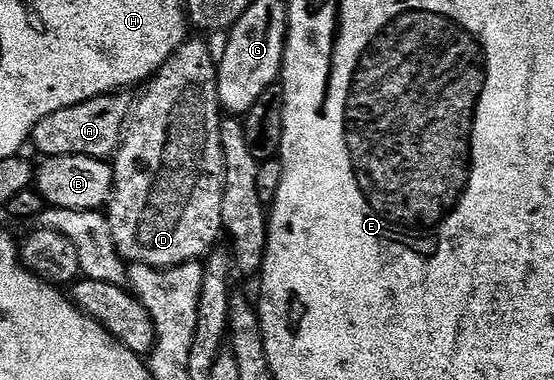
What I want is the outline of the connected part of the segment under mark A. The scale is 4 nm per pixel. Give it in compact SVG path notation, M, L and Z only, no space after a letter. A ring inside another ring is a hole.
M124 92L104 93L90 101L79 103L75 107L63 107L55 115L47 115L33 128L31 145L41 152L42 158L83 155L109 159L121 148L123 134L131 117L131 101Z

